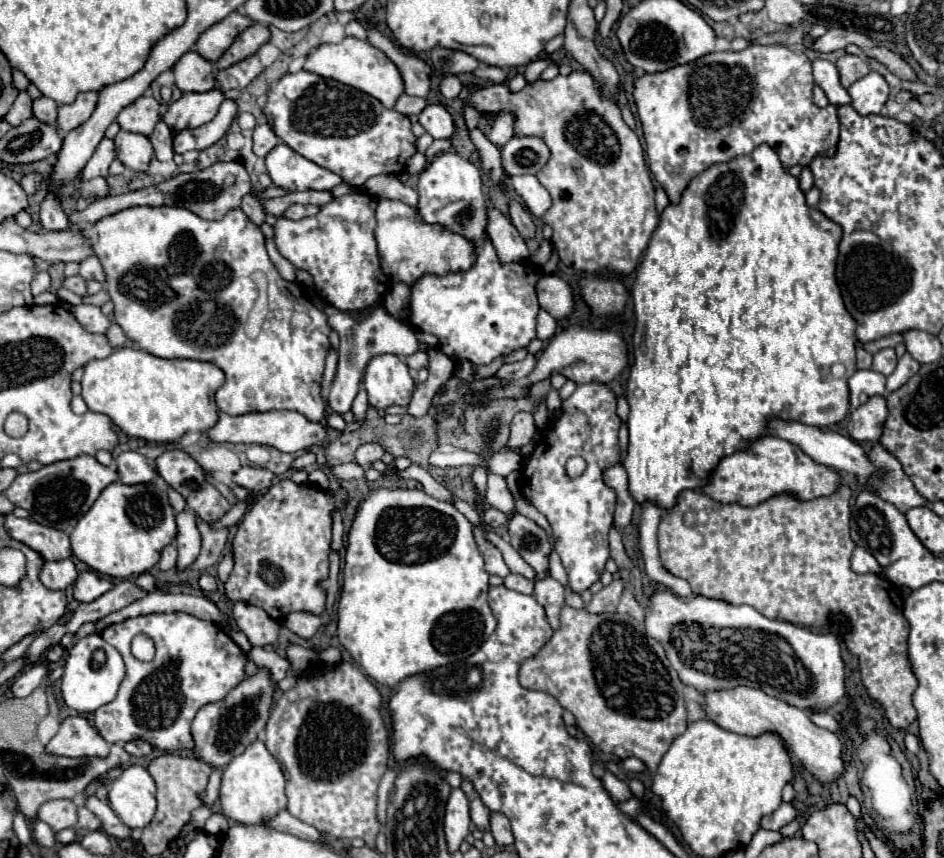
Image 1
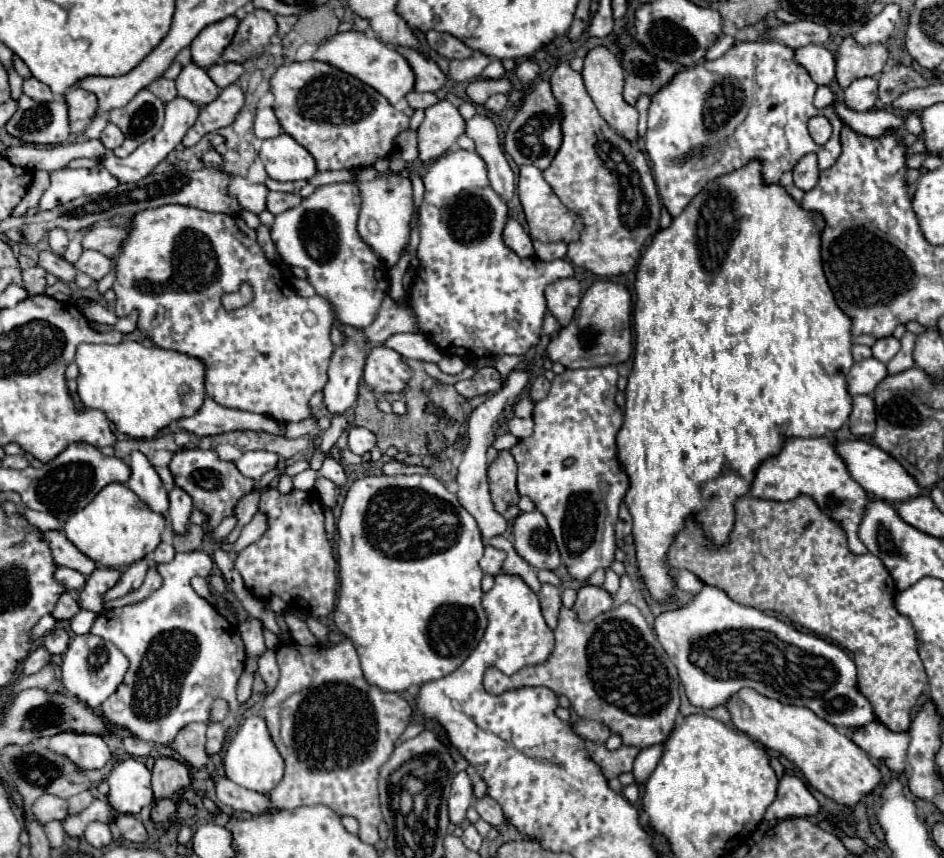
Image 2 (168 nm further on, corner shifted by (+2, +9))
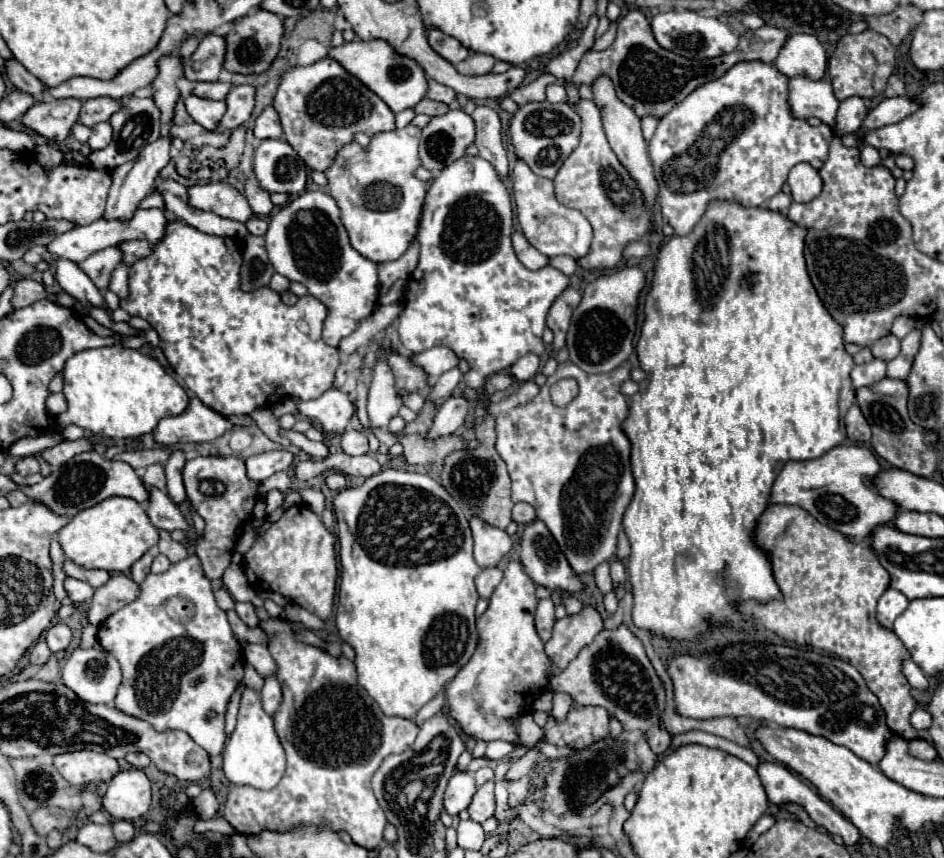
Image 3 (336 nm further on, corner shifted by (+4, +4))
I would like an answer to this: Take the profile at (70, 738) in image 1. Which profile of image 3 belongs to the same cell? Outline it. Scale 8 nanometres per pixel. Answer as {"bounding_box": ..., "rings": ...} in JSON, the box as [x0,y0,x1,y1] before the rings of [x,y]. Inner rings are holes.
{"bounding_box":[53,749,119,785],"rings":[[[89,749],[57,755],[53,765],[73,785],[89,785],[95,781],[107,783],[119,773],[119,765],[113,757]]]}

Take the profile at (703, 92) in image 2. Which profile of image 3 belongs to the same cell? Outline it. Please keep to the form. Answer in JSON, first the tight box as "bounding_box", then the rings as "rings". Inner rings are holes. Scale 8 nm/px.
{"bounding_box":[649,61,833,235],"rings":[[[743,61],[731,67],[721,79],[709,81],[695,89],[659,121],[659,127],[649,143],[649,155],[659,181],[659,205],[663,221],[669,223],[677,235],[687,235],[693,231],[713,199],[741,203],[743,207],[759,207],[781,191],[783,183],[787,181],[787,173],[797,163],[809,163],[815,169],[825,163],[829,143],[833,139],[831,127],[811,127],[807,121],[791,117],[787,91],[789,81],[775,69],[775,65]]]}

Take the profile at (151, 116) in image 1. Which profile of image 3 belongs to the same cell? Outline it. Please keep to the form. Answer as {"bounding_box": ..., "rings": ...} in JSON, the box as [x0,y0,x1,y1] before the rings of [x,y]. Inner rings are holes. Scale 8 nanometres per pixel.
{"bounding_box":[87,97,161,171],"rings":[[[137,97],[125,99],[123,107],[109,119],[109,123],[113,127],[113,141],[109,143],[109,147],[105,147],[101,151],[91,151],[91,155],[87,157],[89,163],[95,169],[111,171],[111,169],[115,169],[127,161],[133,161],[143,151],[143,147],[147,147],[149,143],[159,139],[159,129],[161,129],[161,117],[159,115],[161,113],[157,111],[157,105],[153,103],[153,99],[137,99]]]}

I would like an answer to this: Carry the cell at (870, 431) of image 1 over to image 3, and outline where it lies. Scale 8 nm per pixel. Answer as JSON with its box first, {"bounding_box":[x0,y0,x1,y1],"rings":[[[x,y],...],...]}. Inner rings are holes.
{"bounding_box":[845,405,871,443],"rings":[[[853,405],[847,415],[845,415],[845,429],[847,429],[847,437],[855,443],[867,443],[871,439],[871,429],[869,423],[865,421],[861,409],[857,405]]]}

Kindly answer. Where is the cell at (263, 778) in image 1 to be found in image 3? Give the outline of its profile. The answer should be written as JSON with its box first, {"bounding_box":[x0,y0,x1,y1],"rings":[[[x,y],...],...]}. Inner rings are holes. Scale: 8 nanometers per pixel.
{"bounding_box":[223,687,285,789],"rings":[[[247,687],[243,691],[237,727],[233,735],[227,739],[223,751],[223,771],[233,785],[251,785],[257,789],[273,789],[285,773],[285,751],[273,729],[273,717],[263,711],[261,695],[255,689]]]}

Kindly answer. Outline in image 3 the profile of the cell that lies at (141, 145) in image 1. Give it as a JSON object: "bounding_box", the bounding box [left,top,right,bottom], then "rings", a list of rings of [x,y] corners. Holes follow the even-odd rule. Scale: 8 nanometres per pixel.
{"bounding_box":[87,123,113,151],"rings":[[[97,123],[97,125],[93,127],[93,133],[91,133],[87,145],[89,145],[93,151],[97,151],[97,149],[105,149],[105,147],[111,143],[111,139],[113,139],[111,125],[109,125],[109,123]]]}

